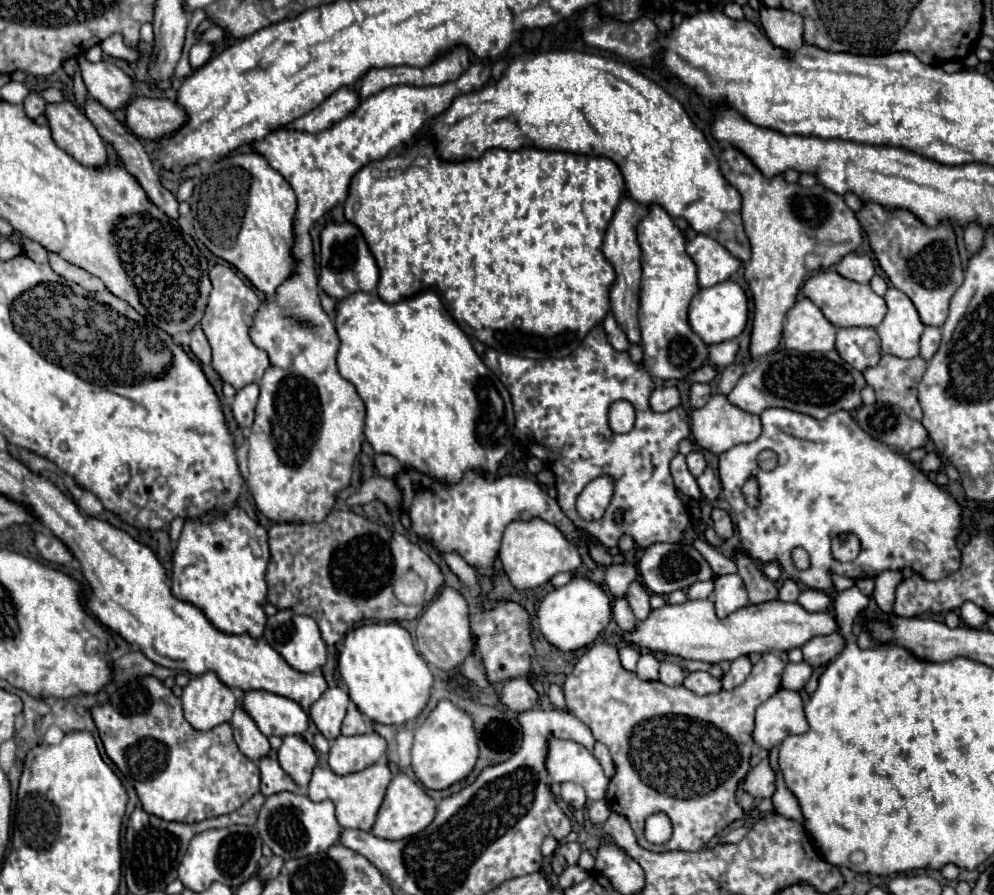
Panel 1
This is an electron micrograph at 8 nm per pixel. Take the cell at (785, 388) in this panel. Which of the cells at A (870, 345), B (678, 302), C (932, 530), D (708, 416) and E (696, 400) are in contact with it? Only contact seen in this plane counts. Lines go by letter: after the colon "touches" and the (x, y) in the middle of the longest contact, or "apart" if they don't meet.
A: touches (847, 361)
B: apart
C: touches (807, 414)
D: touches (740, 408)
E: apart

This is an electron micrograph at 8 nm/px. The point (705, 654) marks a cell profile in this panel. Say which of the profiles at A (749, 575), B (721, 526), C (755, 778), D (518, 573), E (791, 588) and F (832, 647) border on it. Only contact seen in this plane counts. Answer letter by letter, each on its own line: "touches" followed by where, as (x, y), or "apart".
A: touches (763, 602)
B: apart
C: apart
D: apart
E: touches (786, 601)
F: touches (819, 635)

